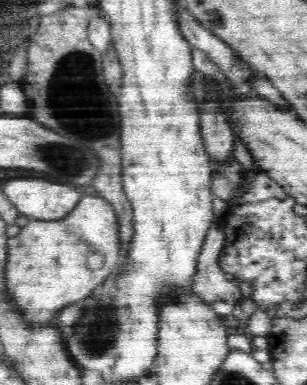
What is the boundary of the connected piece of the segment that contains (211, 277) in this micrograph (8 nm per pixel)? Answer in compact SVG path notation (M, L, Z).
M220 222L211 224L199 251L198 266L193 278L191 292L220 316L232 314L235 304L243 296L239 287L225 277L225 272L218 268L218 258L224 245L224 229Z

